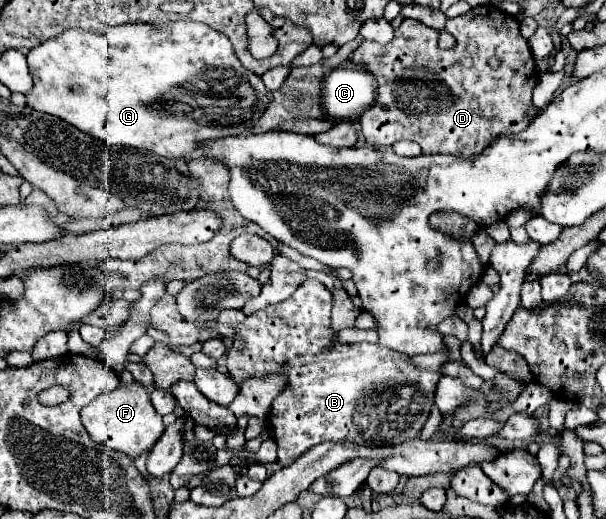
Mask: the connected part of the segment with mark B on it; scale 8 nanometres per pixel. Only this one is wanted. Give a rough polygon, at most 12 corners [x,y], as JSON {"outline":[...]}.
{"outline":[[318,280],[236,326],[230,378],[288,376],[266,426],[320,442],[420,434],[444,354],[340,344]]}

